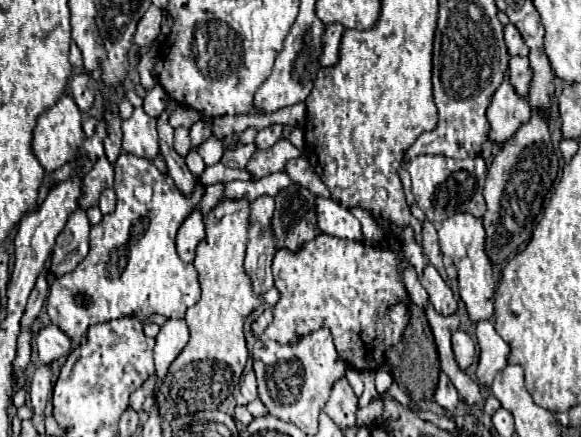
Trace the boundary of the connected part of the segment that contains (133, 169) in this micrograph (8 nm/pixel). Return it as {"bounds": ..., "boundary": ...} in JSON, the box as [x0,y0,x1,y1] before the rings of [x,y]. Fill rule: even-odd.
{"bounds":[47,154,205,342],"boundary":[[[121,154],[115,164],[115,192],[117,192],[117,208],[115,212],[103,216],[97,226],[91,226],[91,248],[85,260],[79,262],[75,272],[55,278],[49,288],[47,312],[55,326],[59,326],[73,342],[81,342],[87,328],[93,324],[109,322],[121,316],[135,316],[141,322],[151,314],[163,314],[167,318],[183,318],[185,310],[199,300],[199,280],[193,264],[183,262],[175,252],[175,234],[183,220],[195,210],[205,188],[199,184],[195,190],[195,198],[185,198],[173,184],[167,174],[161,174],[151,160]],[[143,178],[153,178],[153,200],[149,204],[141,204],[133,196],[133,188],[143,182]]]}

